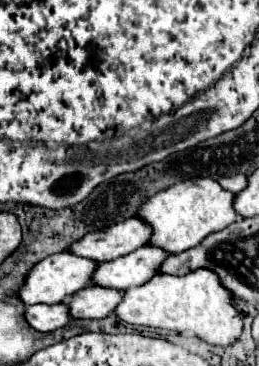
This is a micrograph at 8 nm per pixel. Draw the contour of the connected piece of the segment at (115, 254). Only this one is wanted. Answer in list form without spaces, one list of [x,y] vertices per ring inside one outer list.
[[[130,218],[106,230],[84,234],[68,248],[68,252],[102,264],[138,250],[140,246],[148,244],[148,238],[150,228],[146,226],[146,222],[142,222],[140,218]]]

